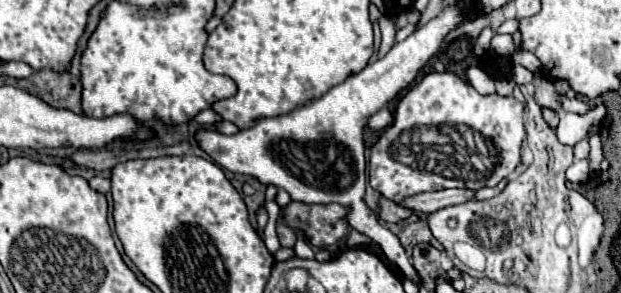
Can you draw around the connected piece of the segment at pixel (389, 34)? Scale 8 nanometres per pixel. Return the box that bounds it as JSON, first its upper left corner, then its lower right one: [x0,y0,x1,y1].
[378,17,395,57]

